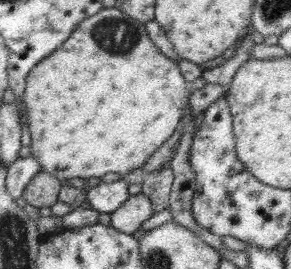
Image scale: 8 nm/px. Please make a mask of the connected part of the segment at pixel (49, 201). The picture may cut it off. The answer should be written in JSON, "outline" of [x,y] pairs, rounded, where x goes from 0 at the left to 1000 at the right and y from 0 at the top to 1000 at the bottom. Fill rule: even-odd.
{"outline":[[[144,636],[107,662],[76,729],[120,773],[175,770],[203,747],[199,714],[210,684],[213,677],[196,658]]]}

